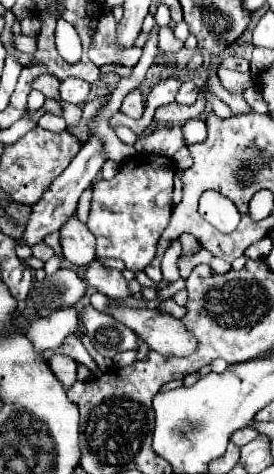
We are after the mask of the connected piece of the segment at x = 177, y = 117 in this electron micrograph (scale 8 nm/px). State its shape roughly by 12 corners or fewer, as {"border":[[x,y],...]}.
{"border":[[206,101],[158,107],[156,123],[184,125],[204,113]]}

